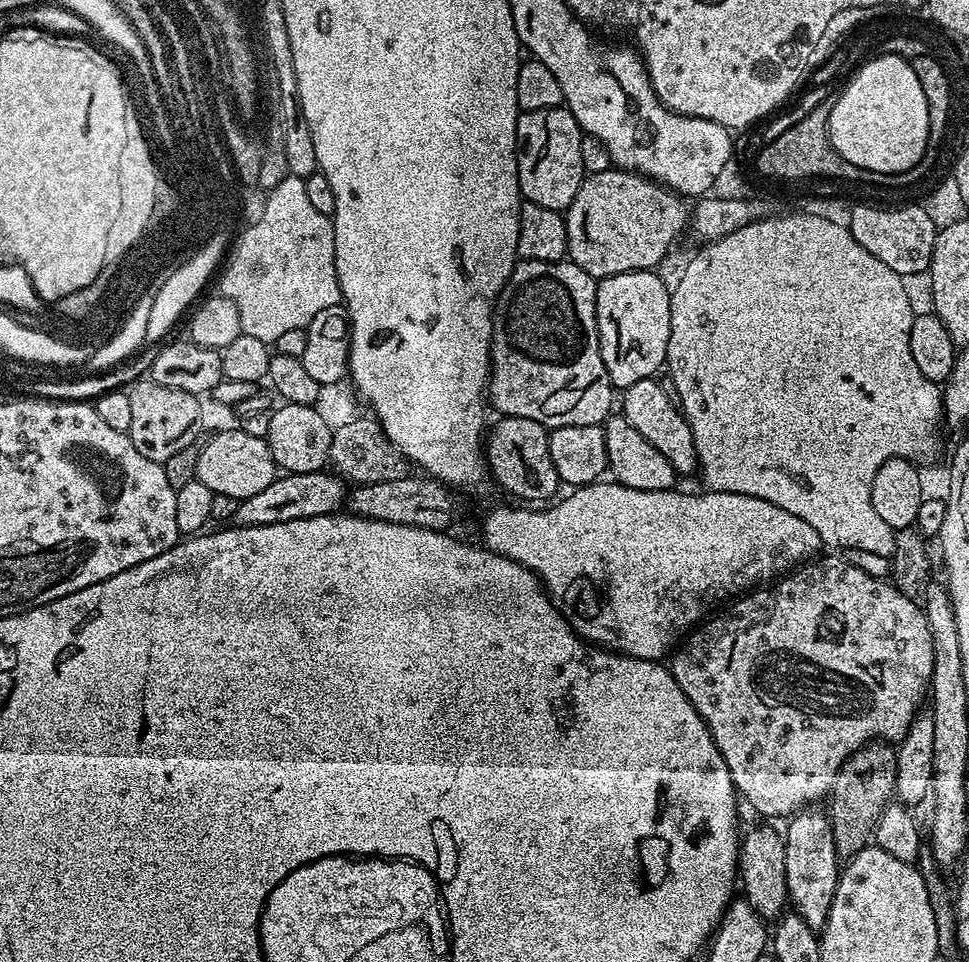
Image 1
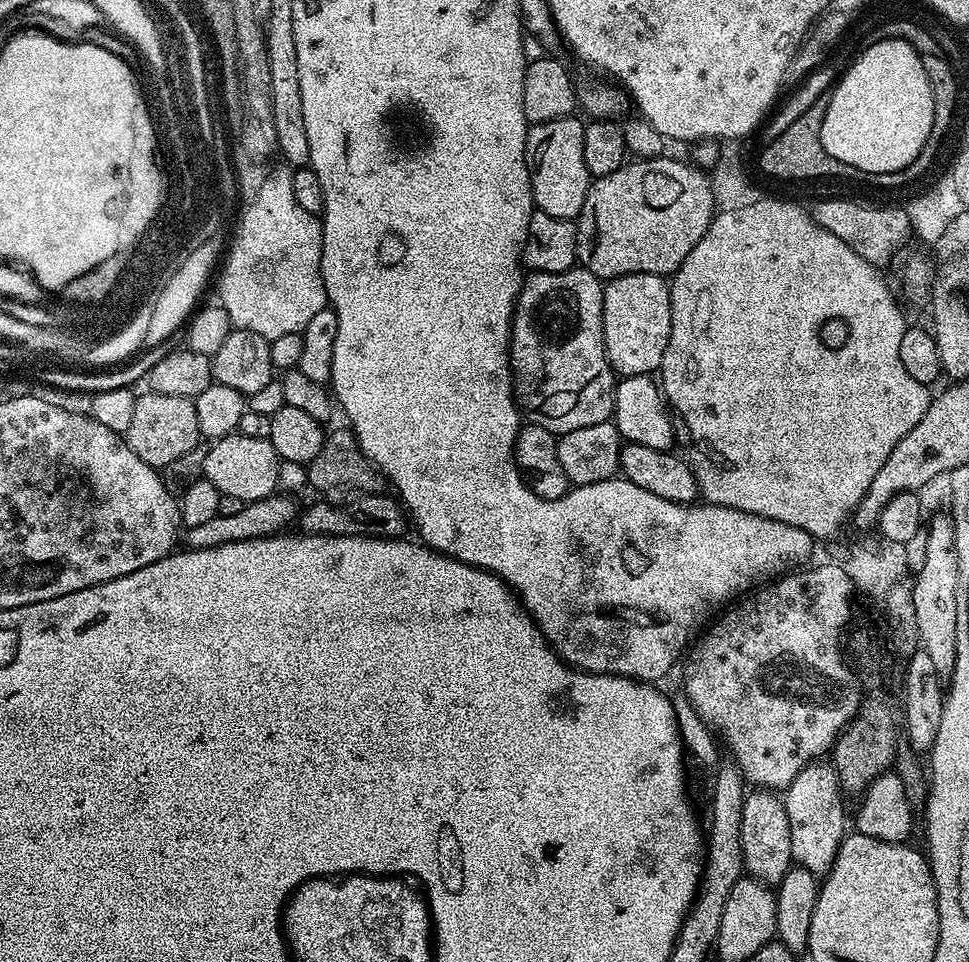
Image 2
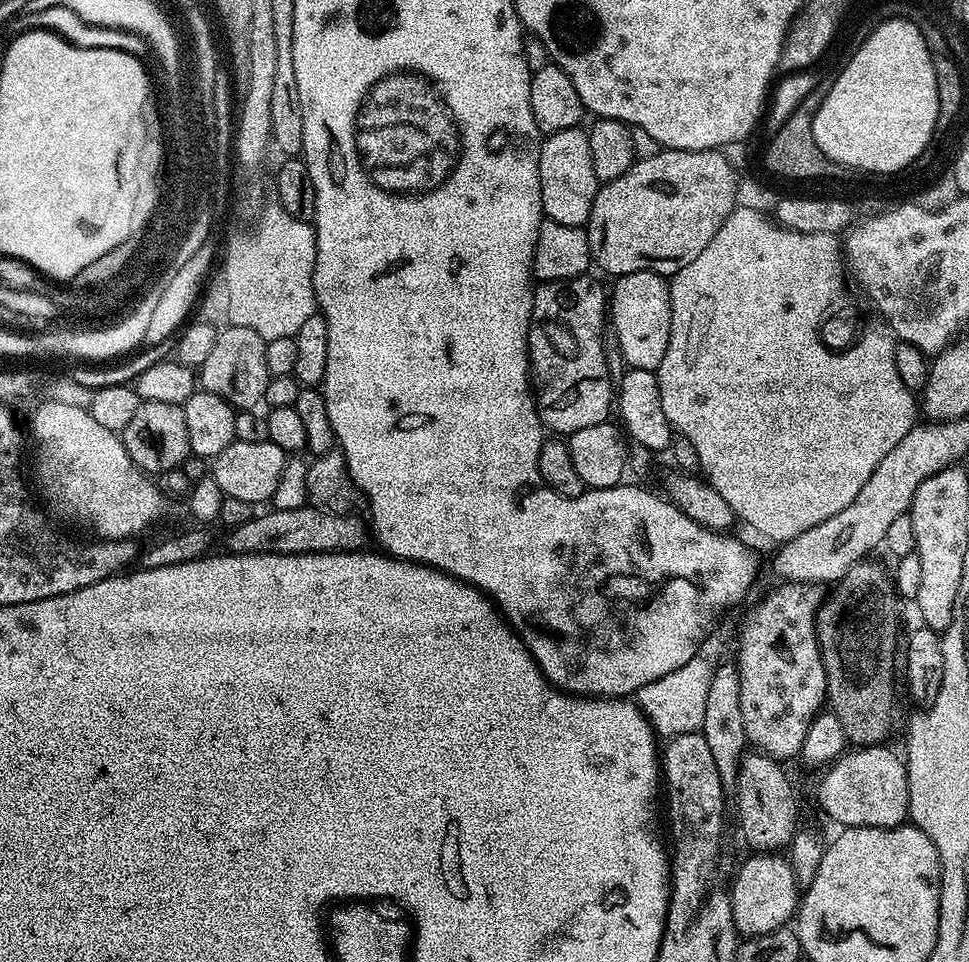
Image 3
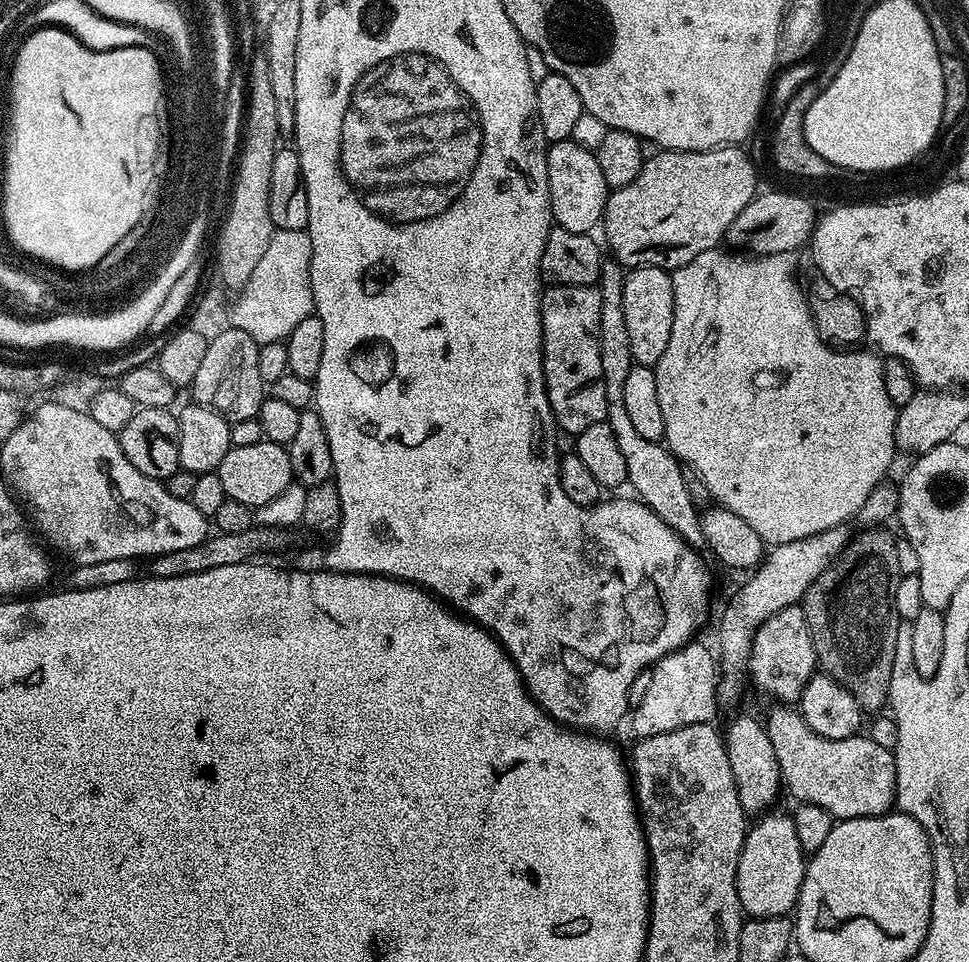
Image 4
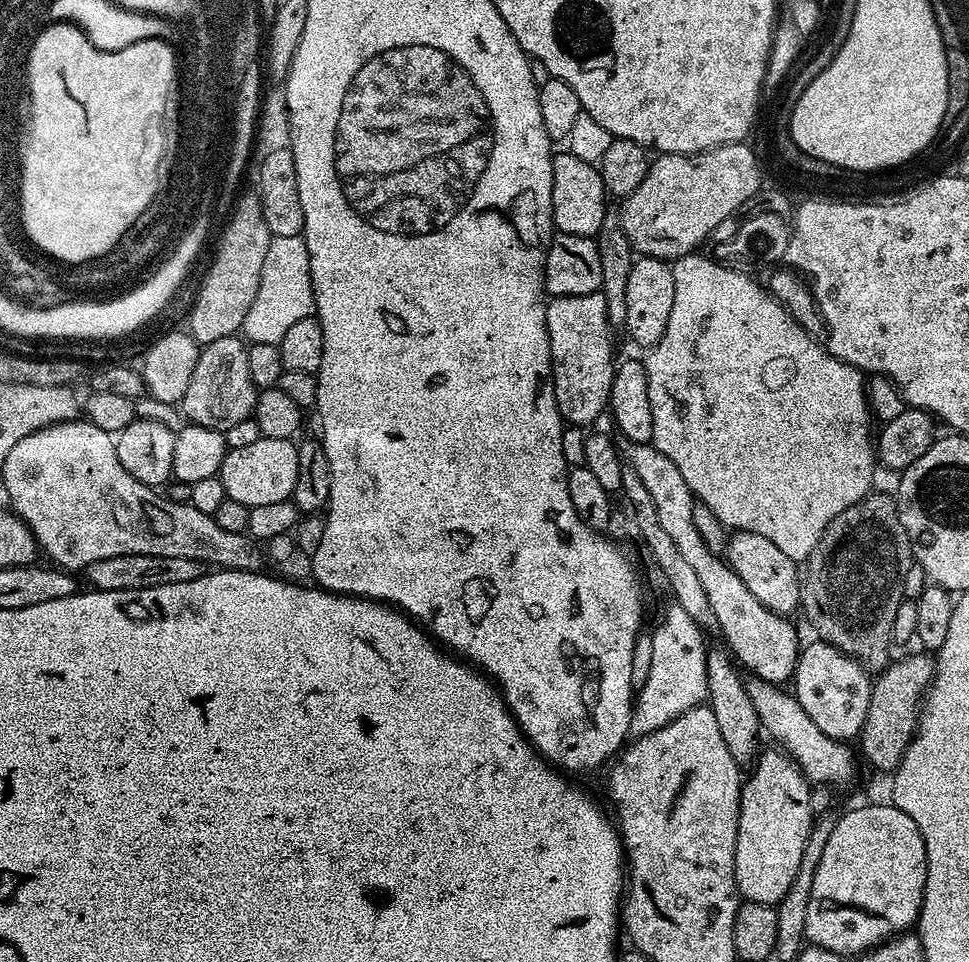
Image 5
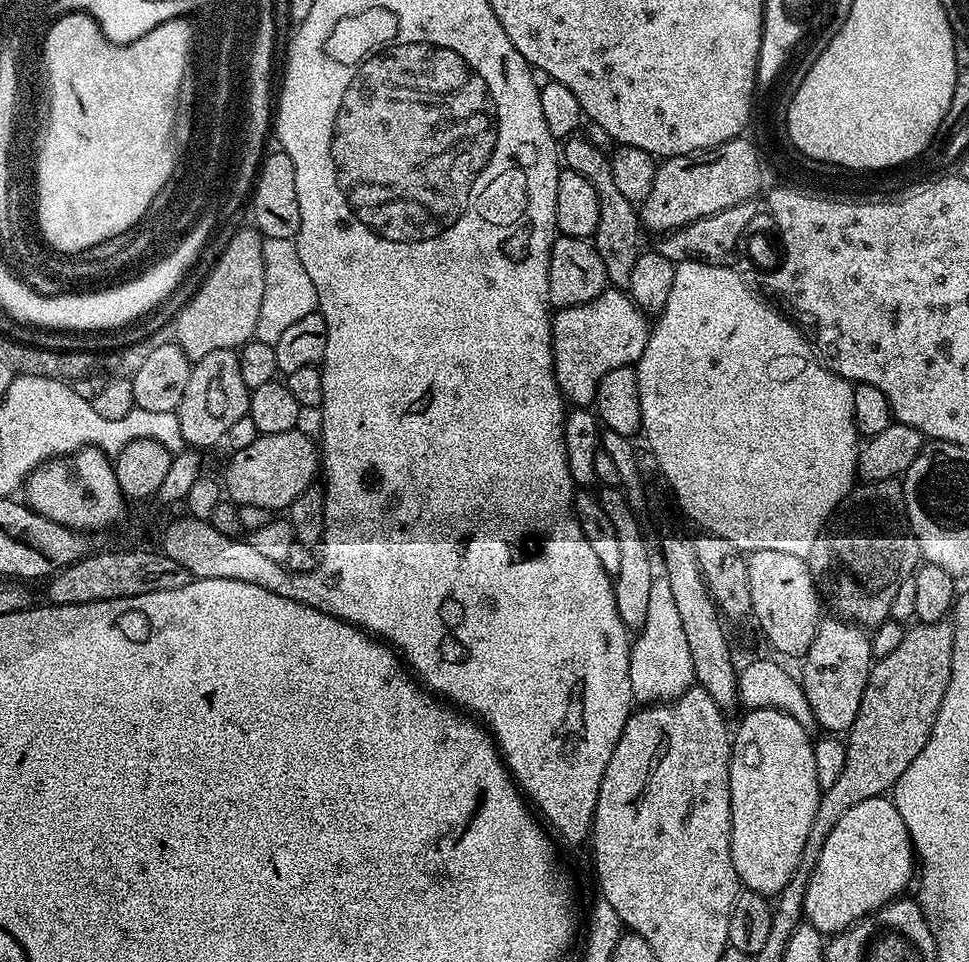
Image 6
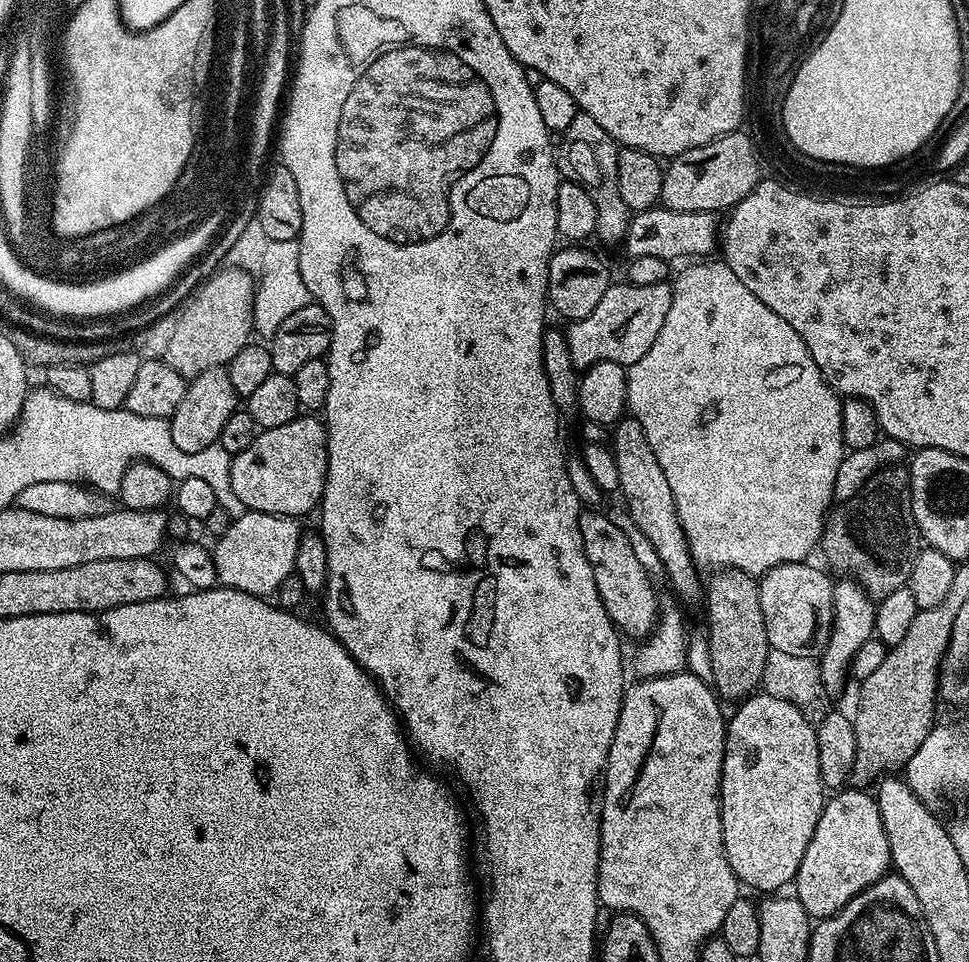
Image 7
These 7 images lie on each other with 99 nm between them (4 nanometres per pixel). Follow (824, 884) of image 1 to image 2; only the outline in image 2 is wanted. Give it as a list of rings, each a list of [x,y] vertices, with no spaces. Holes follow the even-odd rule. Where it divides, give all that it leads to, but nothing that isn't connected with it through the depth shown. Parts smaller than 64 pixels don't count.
[[[813,762],[806,765],[798,778],[794,778],[794,782],[790,782],[790,786],[782,792],[786,818],[790,818],[792,859],[797,865],[812,871],[817,878],[828,875],[846,835],[843,798],[845,799],[840,778],[836,775],[836,766],[831,762]]]

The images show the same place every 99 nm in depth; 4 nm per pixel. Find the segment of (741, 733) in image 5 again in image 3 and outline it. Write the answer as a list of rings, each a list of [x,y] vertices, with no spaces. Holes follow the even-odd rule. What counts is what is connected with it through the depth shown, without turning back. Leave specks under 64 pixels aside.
[[[759,750],[749,751],[740,763],[740,773],[734,789],[736,820],[753,853],[776,854],[787,849],[798,829],[796,792],[792,789],[792,780],[784,773],[784,768],[781,761]]]

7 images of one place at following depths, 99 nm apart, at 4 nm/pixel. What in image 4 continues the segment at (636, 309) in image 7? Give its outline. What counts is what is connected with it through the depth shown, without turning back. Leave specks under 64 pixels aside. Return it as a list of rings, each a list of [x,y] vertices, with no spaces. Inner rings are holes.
[[[553,284],[545,287],[540,297],[544,381],[552,419],[561,433],[575,434],[608,418],[602,354],[598,354],[601,310],[600,289],[590,284]]]

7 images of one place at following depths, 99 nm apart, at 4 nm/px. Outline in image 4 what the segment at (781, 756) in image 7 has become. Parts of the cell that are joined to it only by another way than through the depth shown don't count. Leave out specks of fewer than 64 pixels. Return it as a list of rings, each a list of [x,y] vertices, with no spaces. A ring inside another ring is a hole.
[[[776,811],[761,815],[757,819],[760,821],[749,827],[738,858],[736,889],[740,906],[749,917],[758,920],[788,916],[796,907],[804,881],[806,853],[799,845],[793,817],[788,812]]]

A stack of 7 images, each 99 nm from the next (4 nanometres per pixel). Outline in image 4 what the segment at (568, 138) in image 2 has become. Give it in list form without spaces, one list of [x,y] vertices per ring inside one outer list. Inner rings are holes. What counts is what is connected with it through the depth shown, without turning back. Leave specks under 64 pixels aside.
[[[575,139],[558,140],[548,145],[546,174],[552,203],[552,219],[555,227],[570,230],[570,234],[592,234],[601,227],[608,201],[609,186],[602,176],[598,158],[590,147],[583,148]]]

